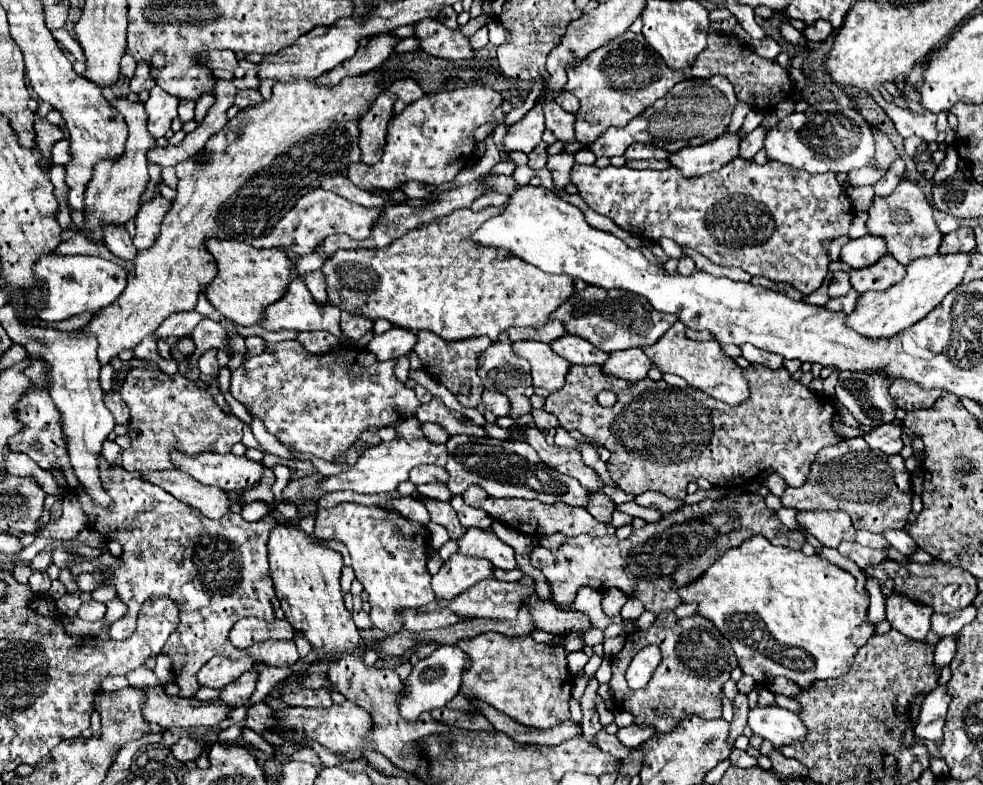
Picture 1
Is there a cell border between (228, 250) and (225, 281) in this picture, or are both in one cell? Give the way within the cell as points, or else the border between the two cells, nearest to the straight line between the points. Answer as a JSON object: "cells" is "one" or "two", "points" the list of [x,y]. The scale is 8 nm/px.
{"cells":"one","points":[[230,266]]}

